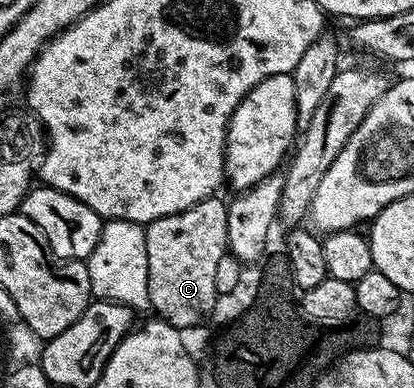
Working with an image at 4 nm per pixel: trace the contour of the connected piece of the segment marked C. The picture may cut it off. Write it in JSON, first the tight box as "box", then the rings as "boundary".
{"box":[145,195,228,331],"boundary":[[[215,195],[204,199],[200,203],[196,203],[192,207],[188,207],[188,211],[180,211],[176,215],[168,215],[164,219],[156,219],[145,226],[146,242],[148,243],[148,299],[150,300],[150,309],[153,310],[161,320],[168,322],[173,329],[179,331],[187,331],[193,325],[198,325],[210,312],[214,309],[214,304],[220,301],[220,295],[216,291],[216,267],[220,264],[220,259],[228,251],[228,205],[224,200],[221,201],[221,196]]]}

